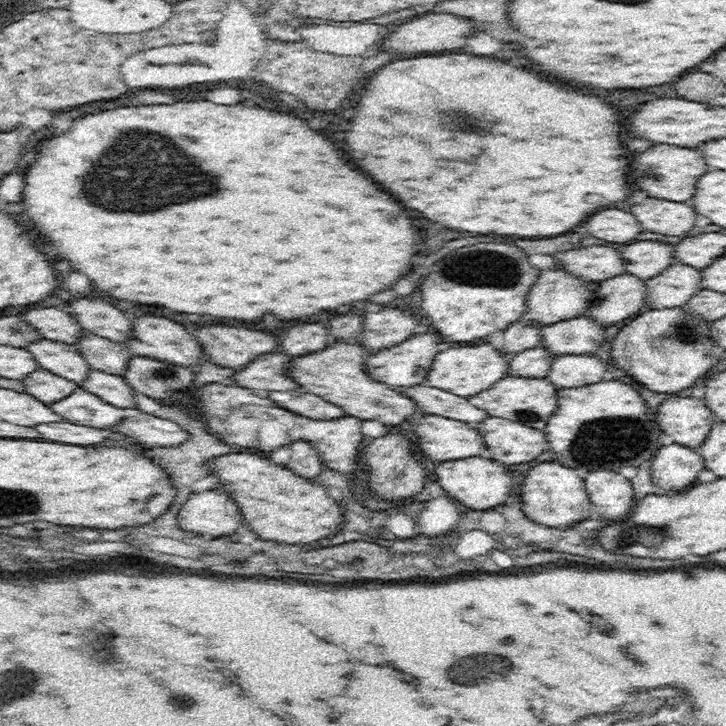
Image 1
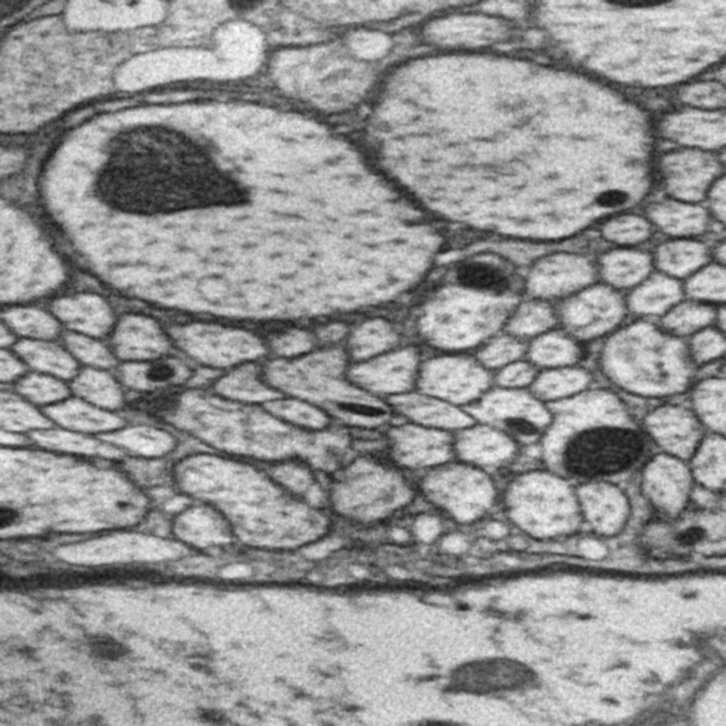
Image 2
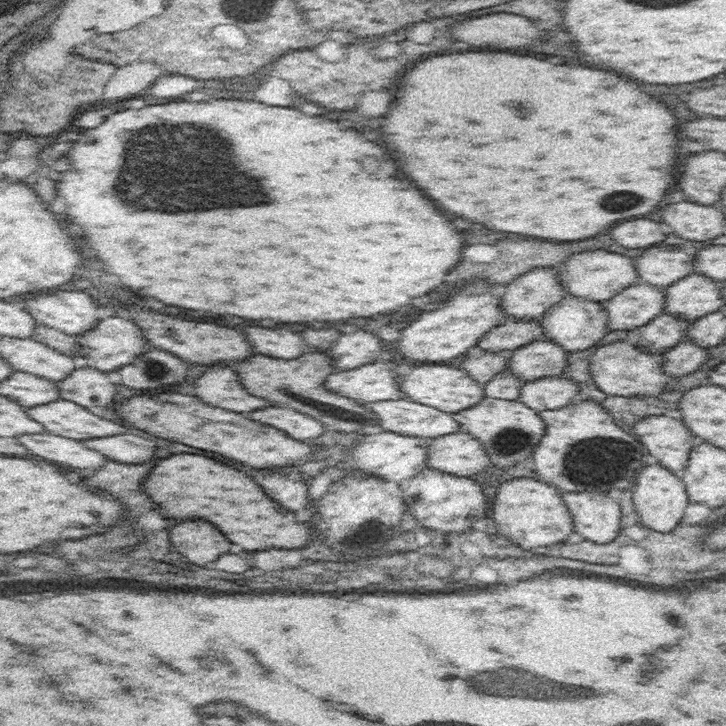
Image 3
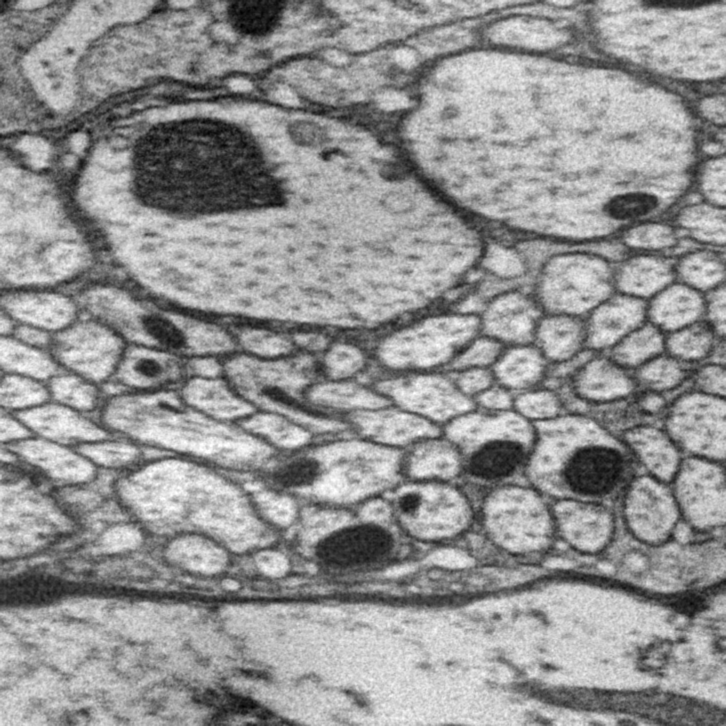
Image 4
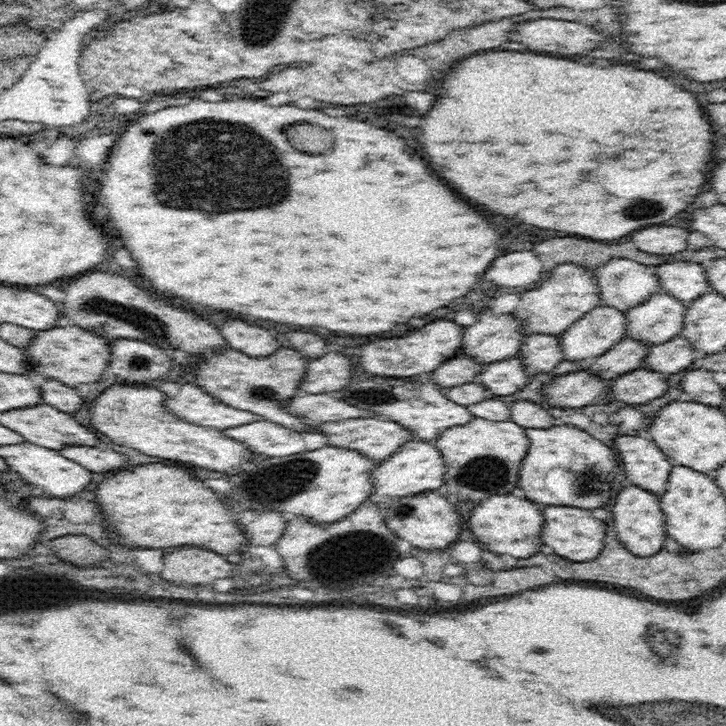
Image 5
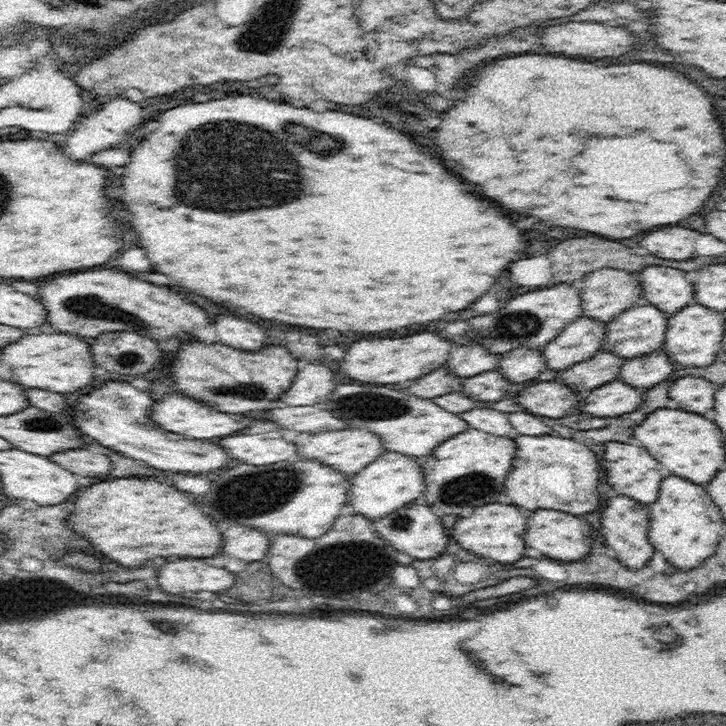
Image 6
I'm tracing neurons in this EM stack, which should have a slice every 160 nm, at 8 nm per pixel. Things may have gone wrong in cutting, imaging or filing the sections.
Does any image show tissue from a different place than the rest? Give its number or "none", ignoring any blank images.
none

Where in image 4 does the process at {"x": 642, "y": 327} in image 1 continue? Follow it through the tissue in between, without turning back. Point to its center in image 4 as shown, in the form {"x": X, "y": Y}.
{"x": 601, "y": 379}

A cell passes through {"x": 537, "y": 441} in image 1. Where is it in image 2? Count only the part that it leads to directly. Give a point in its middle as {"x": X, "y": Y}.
{"x": 482, "y": 446}

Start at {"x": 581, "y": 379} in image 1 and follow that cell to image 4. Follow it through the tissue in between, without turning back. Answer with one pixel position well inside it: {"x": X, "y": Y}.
{"x": 536, "y": 405}

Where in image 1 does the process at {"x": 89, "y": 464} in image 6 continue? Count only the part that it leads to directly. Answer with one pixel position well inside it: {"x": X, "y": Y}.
{"x": 150, "y": 431}

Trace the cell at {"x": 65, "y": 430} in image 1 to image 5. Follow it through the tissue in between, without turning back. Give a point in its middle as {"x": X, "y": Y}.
{"x": 41, "y": 467}

